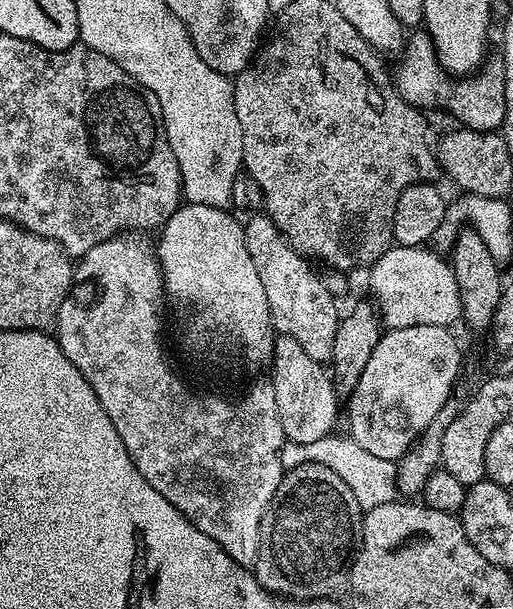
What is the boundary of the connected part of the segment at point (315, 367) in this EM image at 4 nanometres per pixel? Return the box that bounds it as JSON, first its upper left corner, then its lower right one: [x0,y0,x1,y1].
[272,334,340,443]

